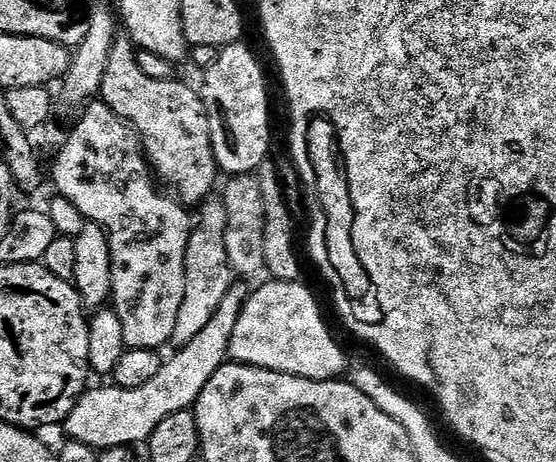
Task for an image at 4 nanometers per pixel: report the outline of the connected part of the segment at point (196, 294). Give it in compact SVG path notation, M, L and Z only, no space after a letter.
M208 199L198 212L197 223L192 227L189 246L185 250L185 298L181 298L181 311L177 314L177 326L173 326L171 339L171 344L179 350L208 326L233 283L229 254L225 250L226 212L222 199Z

